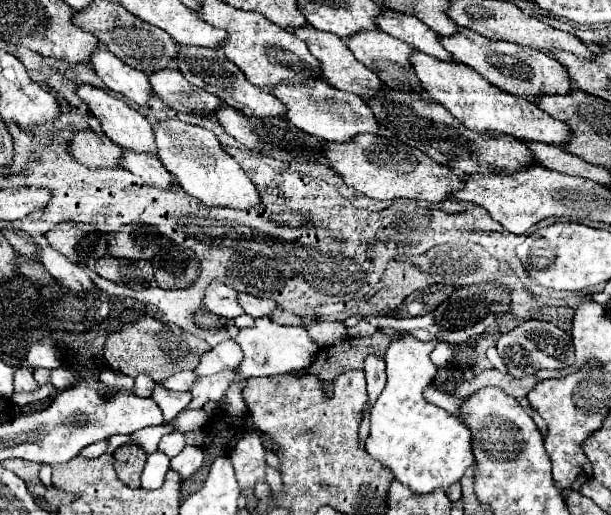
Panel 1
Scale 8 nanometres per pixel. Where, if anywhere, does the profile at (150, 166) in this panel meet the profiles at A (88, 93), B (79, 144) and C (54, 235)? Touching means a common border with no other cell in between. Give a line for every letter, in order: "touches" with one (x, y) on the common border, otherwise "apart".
A: touches (138, 152)
B: touches (120, 157)
C: apart

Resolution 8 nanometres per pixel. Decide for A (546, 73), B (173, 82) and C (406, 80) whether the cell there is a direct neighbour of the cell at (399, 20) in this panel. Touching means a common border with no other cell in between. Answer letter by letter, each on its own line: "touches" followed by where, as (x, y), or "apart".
A: touches (444, 48)
B: apart
C: touches (395, 37)

